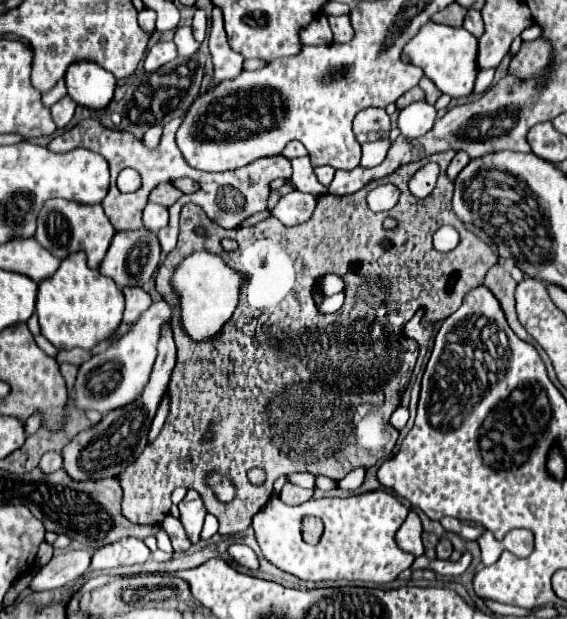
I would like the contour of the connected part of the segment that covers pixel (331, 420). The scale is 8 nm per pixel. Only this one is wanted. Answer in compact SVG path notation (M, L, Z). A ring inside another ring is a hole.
M451 151L435 153L417 163L403 165L399 167L399 171L383 179L375 179L375 183L393 183L401 189L399 203L387 213L373 213L367 207L365 197L369 193L369 185L365 185L361 191L351 195L331 195L331 193L319 195L311 219L295 227L285 227L283 223L279 223L279 219L267 217L265 221L253 227L227 231L217 223L211 223L211 219L207 219L205 211L199 205L187 203L181 209L177 247L167 255L167 259L163 261L155 277L157 291L175 309L173 337L177 345L177 365L169 381L171 407L159 439L147 445L145 451L139 455L139 459L131 463L131 467L127 467L123 475L119 475L123 487L123 515L131 523L139 523L139 525L161 523L171 509L173 489L187 487L199 491L207 511L219 519L219 535L235 535L245 531L251 525L253 515L269 501L273 493L273 481L279 475L307 471L311 475L327 475L335 481L341 481L349 471L357 467L369 469L377 465L377 461L391 457L399 431L391 427L389 417L399 407L401 393L409 383L419 351L417 341L409 339L403 333L403 325L415 315L417 309L425 311L421 319L423 325L447 319L461 305L465 293L481 285L487 269L497 263L497 255L491 251L491 247L483 243L479 237L475 237L471 231L467 231L465 225L451 211L453 183L447 179L445 169L453 159L453 155L455 153ZM429 161L435 161L441 169L433 193L425 199L409 195L409 187L407 187L409 179L421 169L421 165L427 165ZM383 215L385 217L393 215L397 219L397 227L385 229ZM441 225L453 225L461 235L459 245L449 253L435 251L433 247L433 233ZM197 229L203 229L205 233L199 235ZM225 237L235 239L237 243L251 243L251 239L275 239L275 243L283 243L283 247L287 247L287 251L291 251L291 255L299 259L299 275L295 275L295 283L291 283L291 289L287 289L287 303L269 301L267 295L261 295L261 309L245 309L243 289L249 281L249 273L243 267L245 283L241 285L239 303L233 317L223 325L219 335L215 335L211 341L195 343L185 335L185 329L179 323L179 297L171 285L173 271L179 267L179 263L185 257L189 257L195 251L209 251L219 255L223 261L227 261L229 253L225 253L221 247L221 239ZM385 237L393 241L391 251L383 251L381 247L381 239ZM355 261L361 263L361 269L357 273L351 273L349 265ZM327 273L337 273L345 277L345 295L347 295L345 305L333 315L319 313L311 297L313 275L327 275ZM207 427L213 427L215 439L203 445L201 437ZM253 467L265 471L265 483L259 487L247 479L247 471ZM211 473L219 473L235 481L237 495L233 501L221 503L219 499L215 499L217 497L215 491L211 491L211 487L207 485L207 477Z

